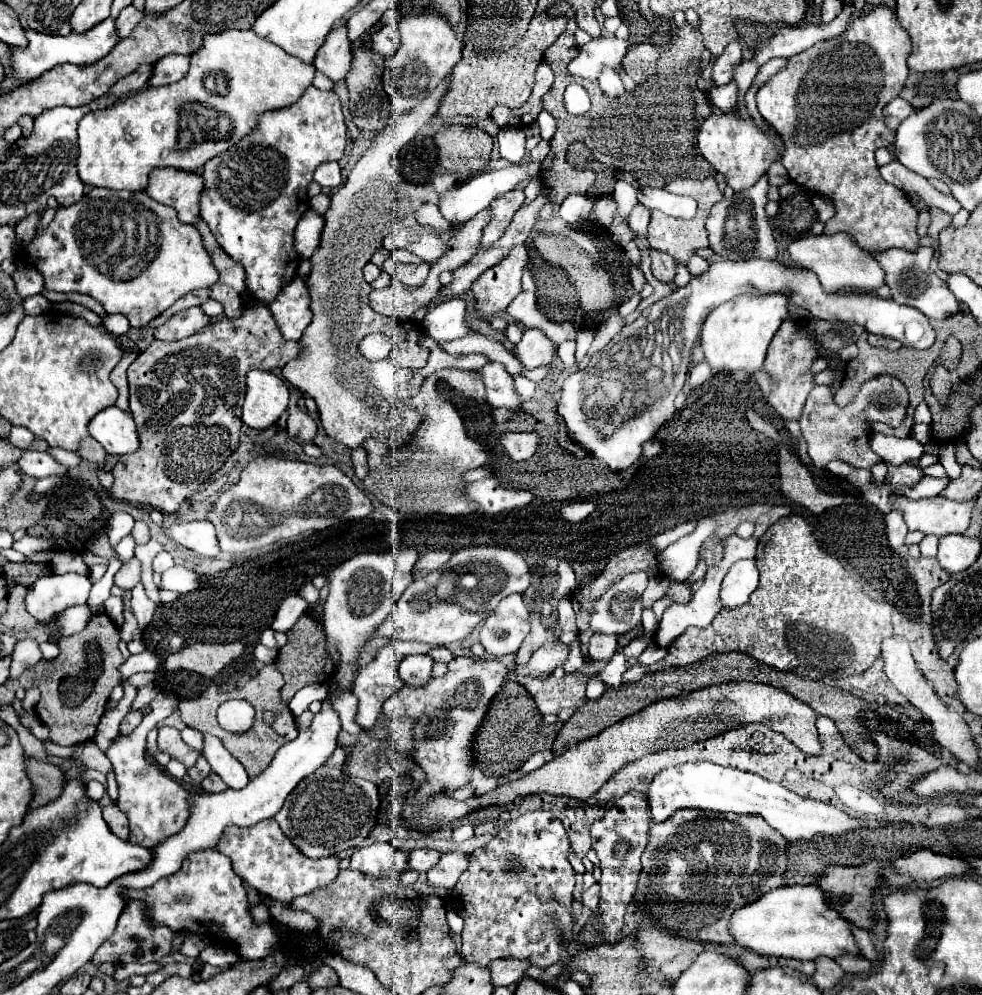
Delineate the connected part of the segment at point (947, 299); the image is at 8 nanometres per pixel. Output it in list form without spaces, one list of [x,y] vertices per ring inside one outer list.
[[[920,247],[916,253],[910,253],[904,249],[890,249],[890,251],[874,255],[874,257],[886,269],[886,285],[892,289],[892,299],[896,303],[916,307],[930,319],[946,319],[960,311],[958,299],[948,289],[946,281],[942,281],[936,273],[930,271],[930,263],[934,259],[932,247]]]

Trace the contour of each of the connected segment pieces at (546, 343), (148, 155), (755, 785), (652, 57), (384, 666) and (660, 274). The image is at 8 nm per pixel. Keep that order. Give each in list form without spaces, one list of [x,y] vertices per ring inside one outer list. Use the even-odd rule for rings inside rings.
[[[526,329],[522,341],[516,345],[516,355],[526,369],[536,369],[542,365],[550,365],[556,349],[554,343],[538,329]]]
[[[222,31],[206,33],[202,45],[190,57],[190,71],[176,83],[162,87],[146,87],[116,105],[102,111],[90,111],[78,125],[78,175],[84,183],[108,189],[144,191],[148,175],[154,167],[176,167],[198,171],[210,157],[236,145],[242,135],[254,129],[258,113],[280,109],[298,101],[298,95],[314,79],[314,65],[306,65],[298,57],[290,57],[278,45],[258,37],[254,31]]]
[[[680,763],[662,769],[654,775],[648,789],[648,803],[652,819],[662,823],[676,811],[686,807],[708,809],[708,811],[732,811],[732,813],[758,813],[788,841],[810,839],[814,835],[842,835],[850,829],[862,827],[858,819],[848,817],[844,811],[814,799],[804,799],[780,783],[766,781],[754,773],[722,767],[716,763]]]
[[[640,43],[626,51],[626,55],[622,59],[622,67],[634,81],[646,81],[646,79],[654,77],[658,57],[660,57],[658,45]]]
[[[394,639],[392,643],[388,643],[386,647],[382,647],[374,661],[370,661],[364,669],[360,669],[356,681],[354,681],[354,687],[352,687],[352,693],[358,697],[358,713],[354,717],[354,721],[362,727],[362,731],[370,731],[378,719],[382,717],[382,709],[384,709],[384,703],[398,691],[405,684],[398,674],[398,661],[406,655],[414,655],[414,653],[430,653],[436,645],[430,645],[430,643],[422,643],[422,641],[400,641],[400,639]]]
[[[650,251],[650,257],[652,257],[652,273],[656,279],[664,281],[664,283],[670,283],[674,279],[674,263],[670,255],[666,253],[660,253],[660,251]]]

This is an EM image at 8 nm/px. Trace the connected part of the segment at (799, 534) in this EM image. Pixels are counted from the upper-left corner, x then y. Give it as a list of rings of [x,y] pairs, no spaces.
[[[788,515],[774,523],[758,541],[756,563],[760,571],[760,585],[752,593],[750,601],[742,609],[722,611],[706,629],[686,629],[676,643],[668,649],[668,655],[654,665],[634,665],[630,667],[622,681],[638,681],[642,675],[664,669],[690,665],[698,659],[704,659],[712,653],[726,651],[744,651],[754,655],[756,661],[776,667],[780,671],[794,671],[810,679],[838,679],[854,673],[864,673],[880,657],[880,643],[886,635],[892,635],[892,607],[882,601],[872,601],[860,587],[860,583],[850,577],[838,559],[822,551],[812,537],[808,523],[800,515]]]

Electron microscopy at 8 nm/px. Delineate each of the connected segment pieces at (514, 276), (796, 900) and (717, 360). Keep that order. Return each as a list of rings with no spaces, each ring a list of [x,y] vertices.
[[[516,245],[500,263],[486,269],[482,277],[474,281],[472,293],[476,297],[476,309],[484,313],[484,319],[502,313],[520,293],[520,279],[526,261],[526,247]]]
[[[782,885],[778,889],[772,889],[770,893],[762,895],[758,901],[744,905],[742,909],[736,909],[730,917],[730,927],[728,927],[730,935],[734,937],[734,943],[748,949],[750,953],[756,955],[766,955],[766,957],[790,957],[790,959],[816,959],[816,957],[832,957],[836,959],[838,955],[842,955],[844,951],[850,953],[860,953],[852,931],[850,931],[850,923],[844,921],[836,909],[832,909],[826,901],[824,901],[824,893],[816,887],[816,885]]]
[[[768,293],[768,295],[740,295],[718,309],[714,309],[700,335],[700,343],[704,347],[704,357],[712,365],[714,373],[732,373],[738,369],[756,371],[764,365],[768,345],[782,325],[782,321],[788,317],[788,295],[784,293]]]

